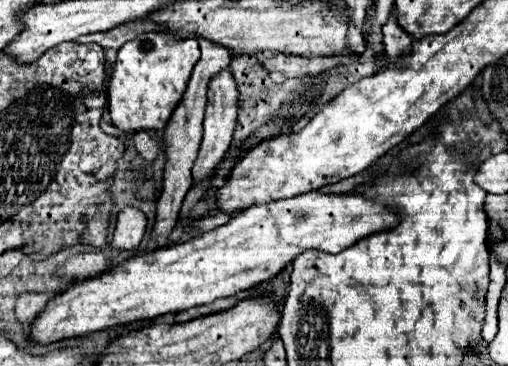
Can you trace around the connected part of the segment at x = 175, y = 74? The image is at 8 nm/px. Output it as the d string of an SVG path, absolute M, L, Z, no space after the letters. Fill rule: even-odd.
M150 31L128 41L116 59L114 73L108 83L108 109L112 125L122 133L136 131L162 131L172 117L172 111L180 103L192 67L200 59L196 39L176 41L168 33Z

